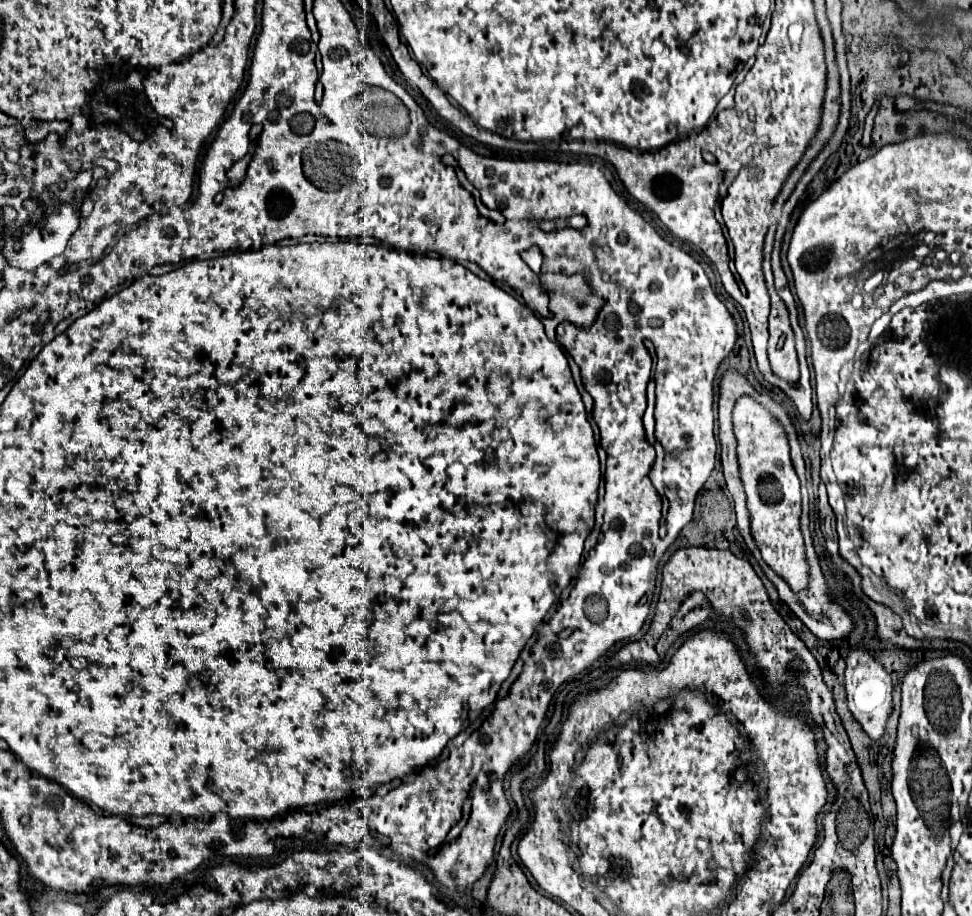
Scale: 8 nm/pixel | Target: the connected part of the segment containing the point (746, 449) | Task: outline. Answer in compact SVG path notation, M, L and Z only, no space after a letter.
M740 396L732 410L732 424L736 436L736 454L738 454L738 470L740 482L746 492L746 506L750 512L750 528L752 536L756 536L756 546L762 554L762 560L792 588L792 592L802 592L810 584L810 566L806 562L806 548L804 538L800 532L800 514L802 514L802 500L800 500L800 480L790 460L790 446L788 434L780 420L768 412L760 402L750 396Z

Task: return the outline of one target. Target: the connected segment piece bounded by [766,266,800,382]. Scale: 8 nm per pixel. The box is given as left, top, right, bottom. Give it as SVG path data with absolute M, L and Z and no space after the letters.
M766 266L766 284L772 298L772 312L770 312L770 346L768 356L772 370L776 376L792 382L798 380L798 358L796 358L796 344L794 344L794 332L788 320L788 308L782 302L782 298L774 290L774 278L770 266Z

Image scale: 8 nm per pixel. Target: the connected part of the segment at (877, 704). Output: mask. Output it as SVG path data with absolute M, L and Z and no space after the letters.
M868 652L862 654L850 654L848 656L848 666L846 666L846 694L848 694L848 708L852 716L862 726L863 730L877 741L886 730L886 722L892 710L892 682L888 672L884 670L882 664L878 664Z

